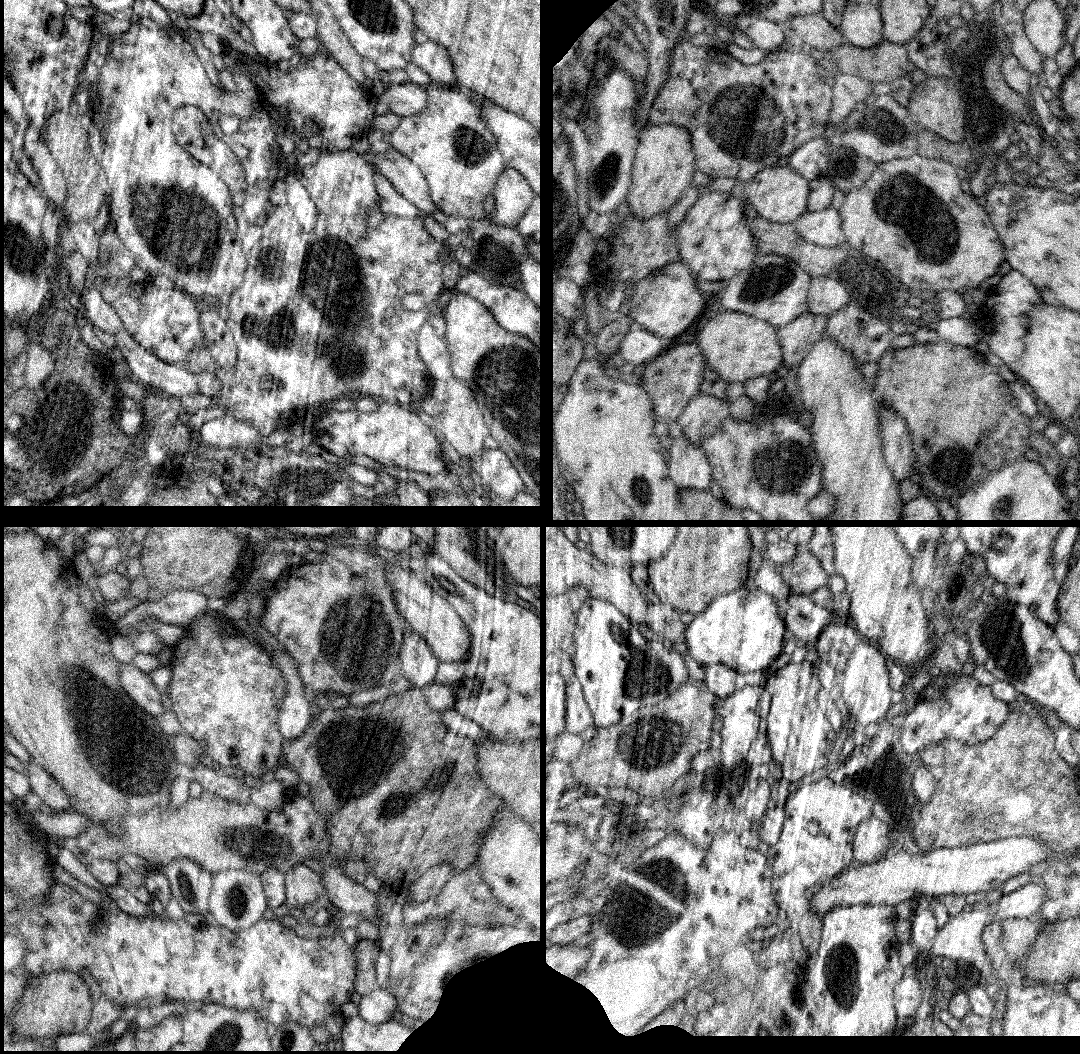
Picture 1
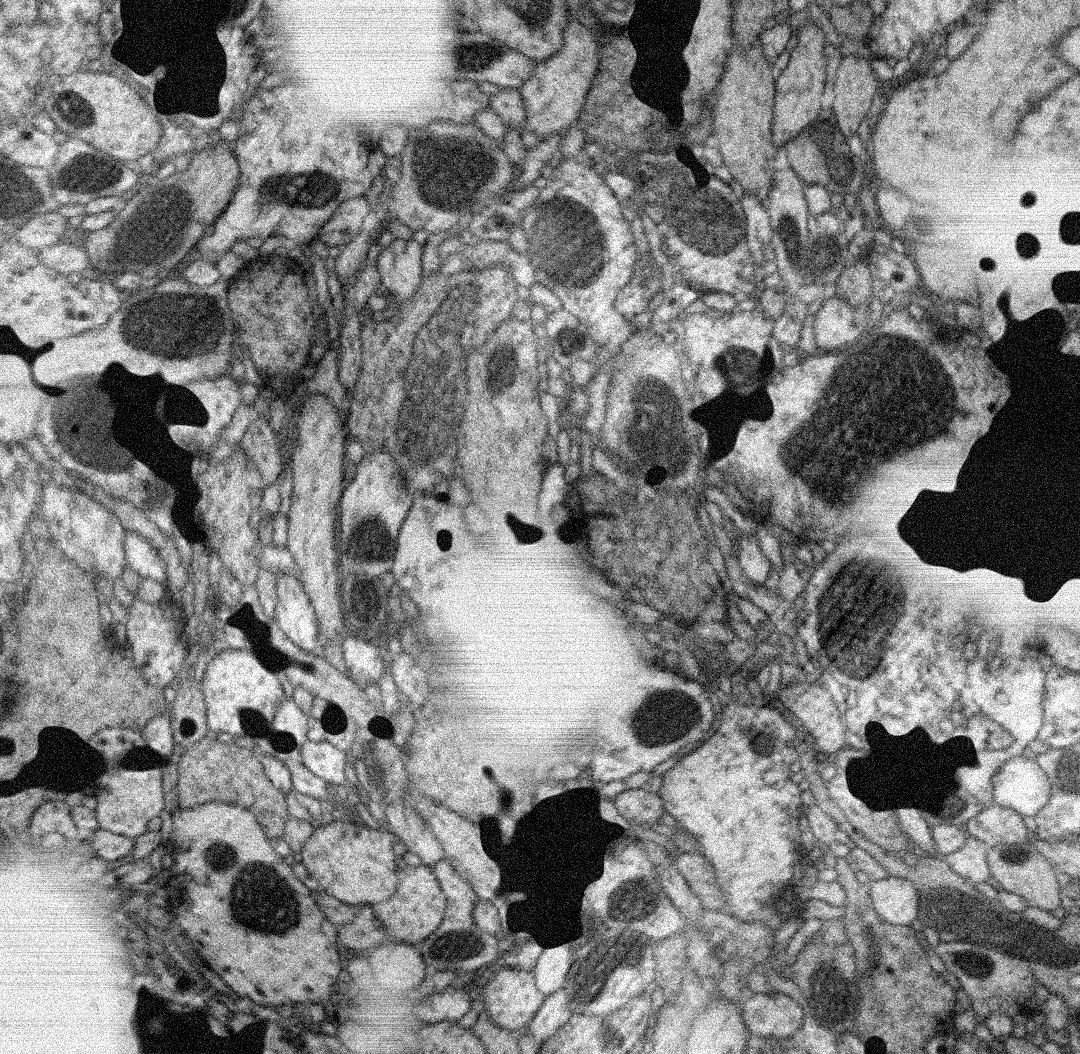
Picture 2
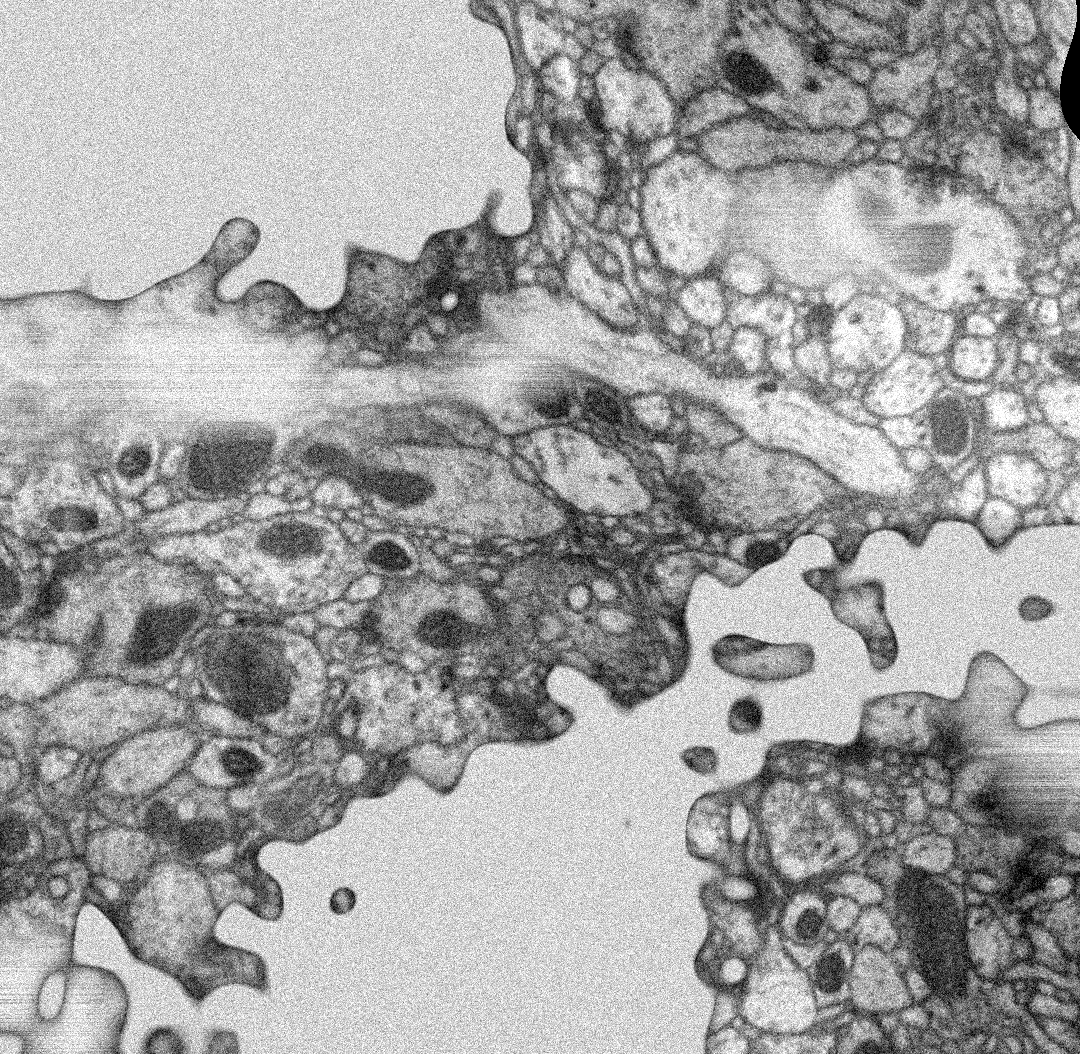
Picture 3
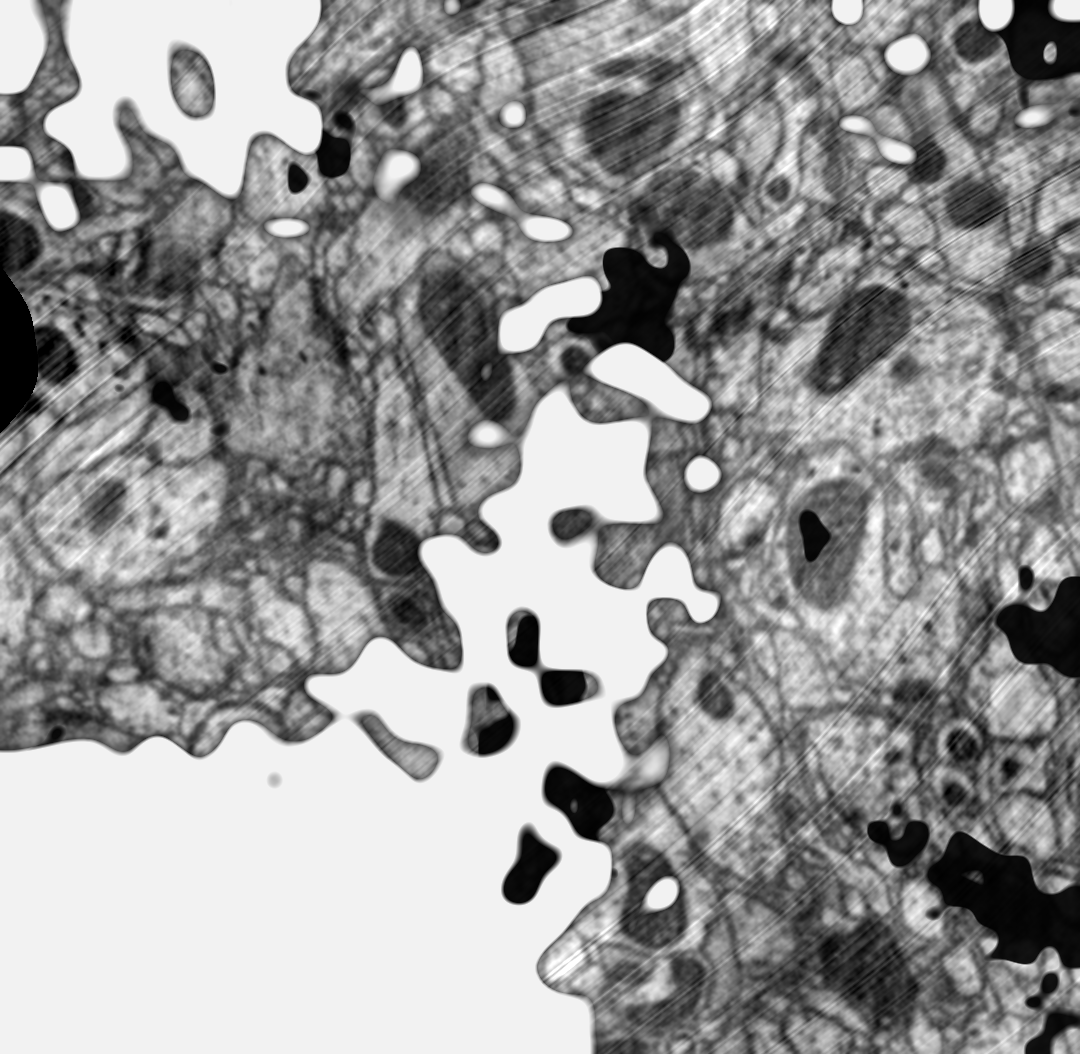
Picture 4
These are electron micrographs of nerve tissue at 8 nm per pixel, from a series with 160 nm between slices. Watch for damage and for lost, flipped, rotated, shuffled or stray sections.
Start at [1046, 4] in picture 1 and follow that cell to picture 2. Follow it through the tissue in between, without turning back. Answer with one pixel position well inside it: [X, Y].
[894, 896]

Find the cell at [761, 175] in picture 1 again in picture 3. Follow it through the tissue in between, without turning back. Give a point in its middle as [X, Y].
[1018, 479]

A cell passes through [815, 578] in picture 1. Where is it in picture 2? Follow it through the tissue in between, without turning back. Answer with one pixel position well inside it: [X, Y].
[290, 722]

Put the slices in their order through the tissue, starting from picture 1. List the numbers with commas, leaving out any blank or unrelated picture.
1, 4, 3, 2

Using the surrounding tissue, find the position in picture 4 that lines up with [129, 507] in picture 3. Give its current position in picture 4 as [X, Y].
[455, 90]

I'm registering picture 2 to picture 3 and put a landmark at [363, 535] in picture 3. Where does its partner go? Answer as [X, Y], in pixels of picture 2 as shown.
[557, 307]

